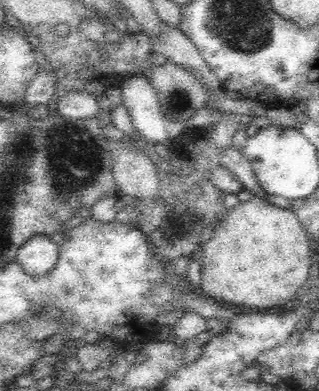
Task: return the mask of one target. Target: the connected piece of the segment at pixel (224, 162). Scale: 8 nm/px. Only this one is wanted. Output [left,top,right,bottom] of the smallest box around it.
[220,147,266,198]

